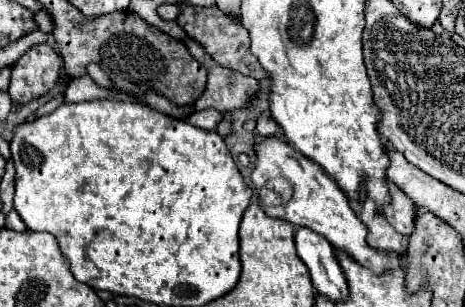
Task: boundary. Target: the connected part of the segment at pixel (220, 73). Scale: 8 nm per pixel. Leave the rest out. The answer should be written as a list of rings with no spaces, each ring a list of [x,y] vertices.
[[[187,39],[185,43],[187,43],[189,53],[193,53],[193,57],[209,73],[207,87],[205,87],[203,95],[197,99],[195,109],[209,109],[209,107],[213,107],[217,111],[235,111],[235,109],[245,107],[249,103],[249,99],[259,89],[257,81],[253,77],[241,75],[237,71],[231,71],[231,69],[225,69],[225,67],[217,65],[197,41]]]

